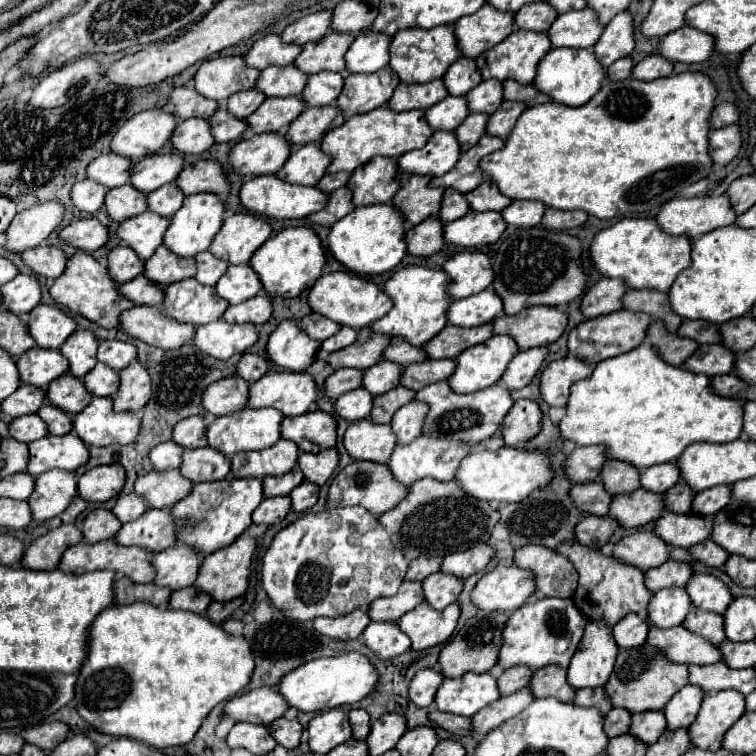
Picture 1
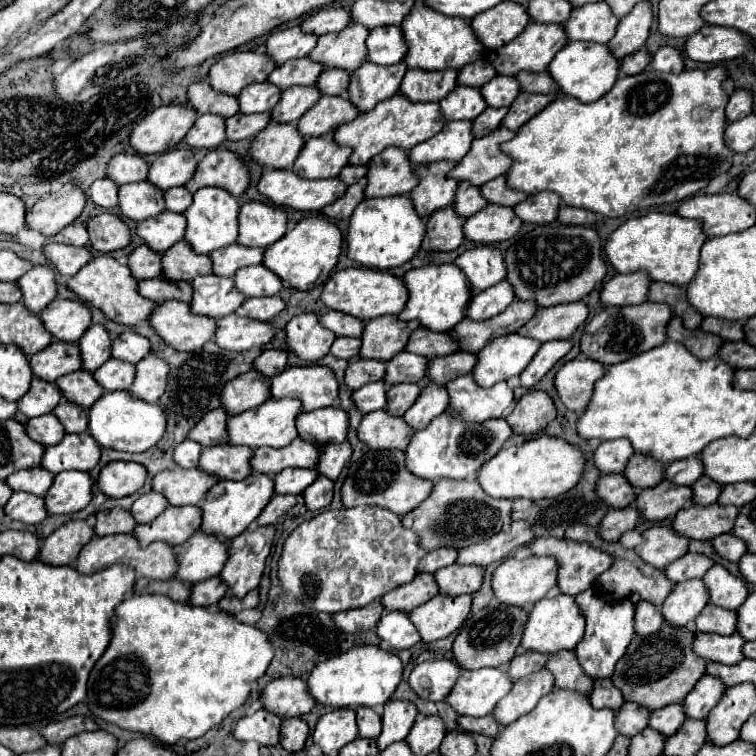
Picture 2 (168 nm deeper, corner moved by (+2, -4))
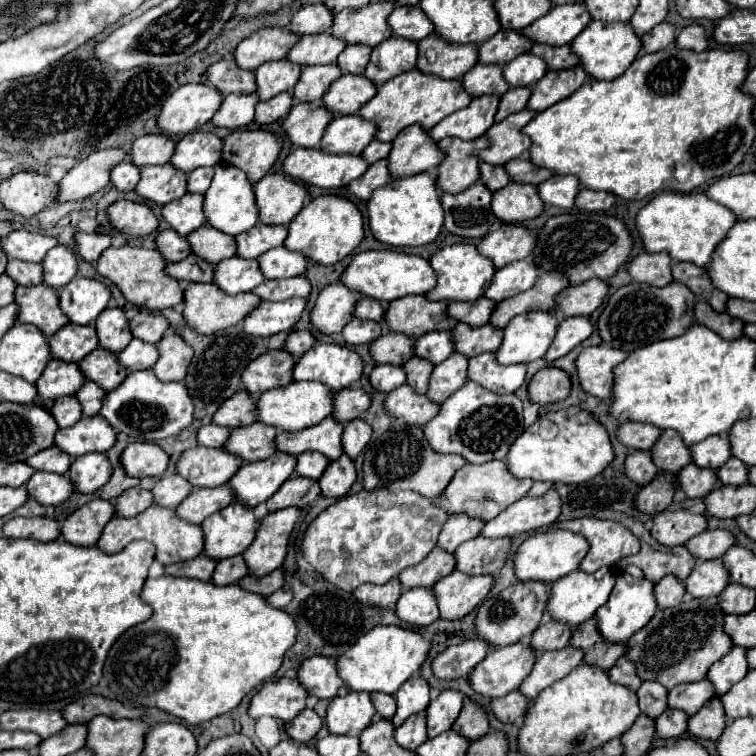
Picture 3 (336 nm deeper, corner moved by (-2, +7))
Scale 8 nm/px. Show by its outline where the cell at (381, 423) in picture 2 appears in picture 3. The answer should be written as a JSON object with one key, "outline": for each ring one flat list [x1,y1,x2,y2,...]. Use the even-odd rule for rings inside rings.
{"outline":[[402,384,400,388,388,392,384,400,386,414,398,420,404,420,406,424,412,424,412,426,424,426,428,420,432,420,432,416,436,416,438,408,440,406,430,404,426,396,412,392,408,384]]}

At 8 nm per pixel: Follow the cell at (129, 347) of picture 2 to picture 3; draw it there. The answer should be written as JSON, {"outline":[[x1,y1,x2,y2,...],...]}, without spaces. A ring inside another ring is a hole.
{"outline":[[142,310,130,320,132,336,142,340,142,342,150,342,150,344,156,344,162,338,166,328,168,328,168,322,158,312]]}

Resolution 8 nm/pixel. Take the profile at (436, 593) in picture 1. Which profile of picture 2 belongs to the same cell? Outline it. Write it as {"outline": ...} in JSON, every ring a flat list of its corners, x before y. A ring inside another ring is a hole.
{"outline":[[452,563,436,571,434,575,440,585,440,593,456,597,462,593,476,593,480,589,482,579,484,579,484,567]]}

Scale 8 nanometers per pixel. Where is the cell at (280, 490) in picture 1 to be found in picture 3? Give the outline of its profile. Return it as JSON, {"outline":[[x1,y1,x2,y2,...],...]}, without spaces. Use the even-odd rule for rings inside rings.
{"outline":[[304,452,304,454,296,456,296,460,298,460,296,474,304,476,304,478,314,478,314,480,318,480,328,466,328,458,320,452]]}

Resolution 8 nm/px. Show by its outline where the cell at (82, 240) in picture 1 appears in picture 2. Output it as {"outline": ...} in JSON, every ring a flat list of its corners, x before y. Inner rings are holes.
{"outline":[[102,213,90,219,88,233,90,233,92,249,102,251,102,253,124,249,132,241,128,225,120,217,110,215,110,213]]}

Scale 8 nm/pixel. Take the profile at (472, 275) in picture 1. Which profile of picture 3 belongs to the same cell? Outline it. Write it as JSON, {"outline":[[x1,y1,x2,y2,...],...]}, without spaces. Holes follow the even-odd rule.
{"outline":[[502,224,496,230,488,232,476,244,476,248,482,256,492,260,496,270,500,270,514,260,524,260,528,252,532,252,532,240,536,240,536,236,530,234,524,226]]}

